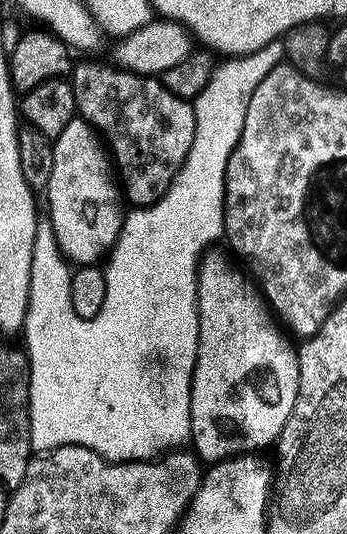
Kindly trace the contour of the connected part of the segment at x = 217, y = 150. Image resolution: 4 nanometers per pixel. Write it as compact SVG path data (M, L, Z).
M281 39L273 40L271 44L265 44L264 47L260 49L260 51L255 52L253 56L248 56L245 58L238 58L233 61L234 68L222 68L222 66L215 67L214 73L210 75L208 78L208 82L204 86L204 90L200 90L200 94L194 97L192 103L194 106L194 117L196 118L196 130L194 131L194 141L192 142L192 146L188 150L188 158L182 164L182 169L180 169L174 176L174 181L170 184L170 189L166 191L162 197L156 201L155 204L151 204L149 206L138 206L133 210L134 212L127 211L125 213L124 219L122 221L122 229L120 230L120 234L118 235L118 241L114 243L114 247L110 249L108 253L108 259L104 264L104 271L106 273L106 297L104 298L104 306L102 309L97 312L90 320L85 320L84 318L80 318L75 312L72 310L72 306L70 305L69 299L66 299L65 296L70 293L70 277L71 271L65 257L62 256L58 243L55 240L55 232L54 227L51 226L51 222L48 218L39 219L36 228L36 241L33 243L32 248L32 273L29 278L29 296L30 301L27 304L26 310L26 322L24 325L24 337L26 336L26 348L25 351L28 353L28 387L30 389L30 399L28 401L28 407L30 409L30 447L31 449L37 450L39 453L45 454L50 451L51 448L59 448L60 446L64 446L65 444L75 444L76 446L84 446L88 450L92 450L96 454L100 454L103 456L105 460L112 460L115 462L125 462L127 460L149 460L151 458L157 457L159 454L165 453L167 450L177 449L179 446L185 445L182 443L187 443L188 437L190 435L190 376L194 372L194 359L196 358L196 354L198 353L198 265L202 259L202 253L207 251L211 247L210 244L214 239L221 237L224 232L224 225L222 222L222 213L224 211L224 201L226 198L226 163L228 162L228 158L232 154L232 150L238 144L238 139L240 138L240 134L244 130L244 114L248 110L248 102L252 98L252 94L256 90L256 86L260 81L262 81L266 75L269 74L270 71L273 70L274 67L283 59L284 56L284 44Z

